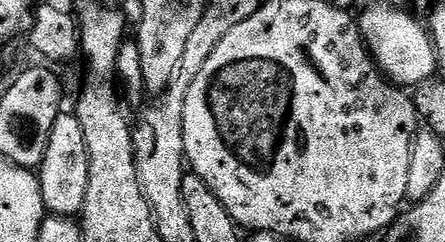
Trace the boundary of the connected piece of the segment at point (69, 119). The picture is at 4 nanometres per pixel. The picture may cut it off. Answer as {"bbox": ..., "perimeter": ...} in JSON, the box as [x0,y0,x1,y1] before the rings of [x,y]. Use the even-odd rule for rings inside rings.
{"bbox":[38,111,88,218],"perimeter":[[[62,111],[54,119],[50,143],[38,170],[44,208],[58,217],[75,218],[83,214],[88,186],[88,144],[82,135],[82,123],[75,112]]]}

